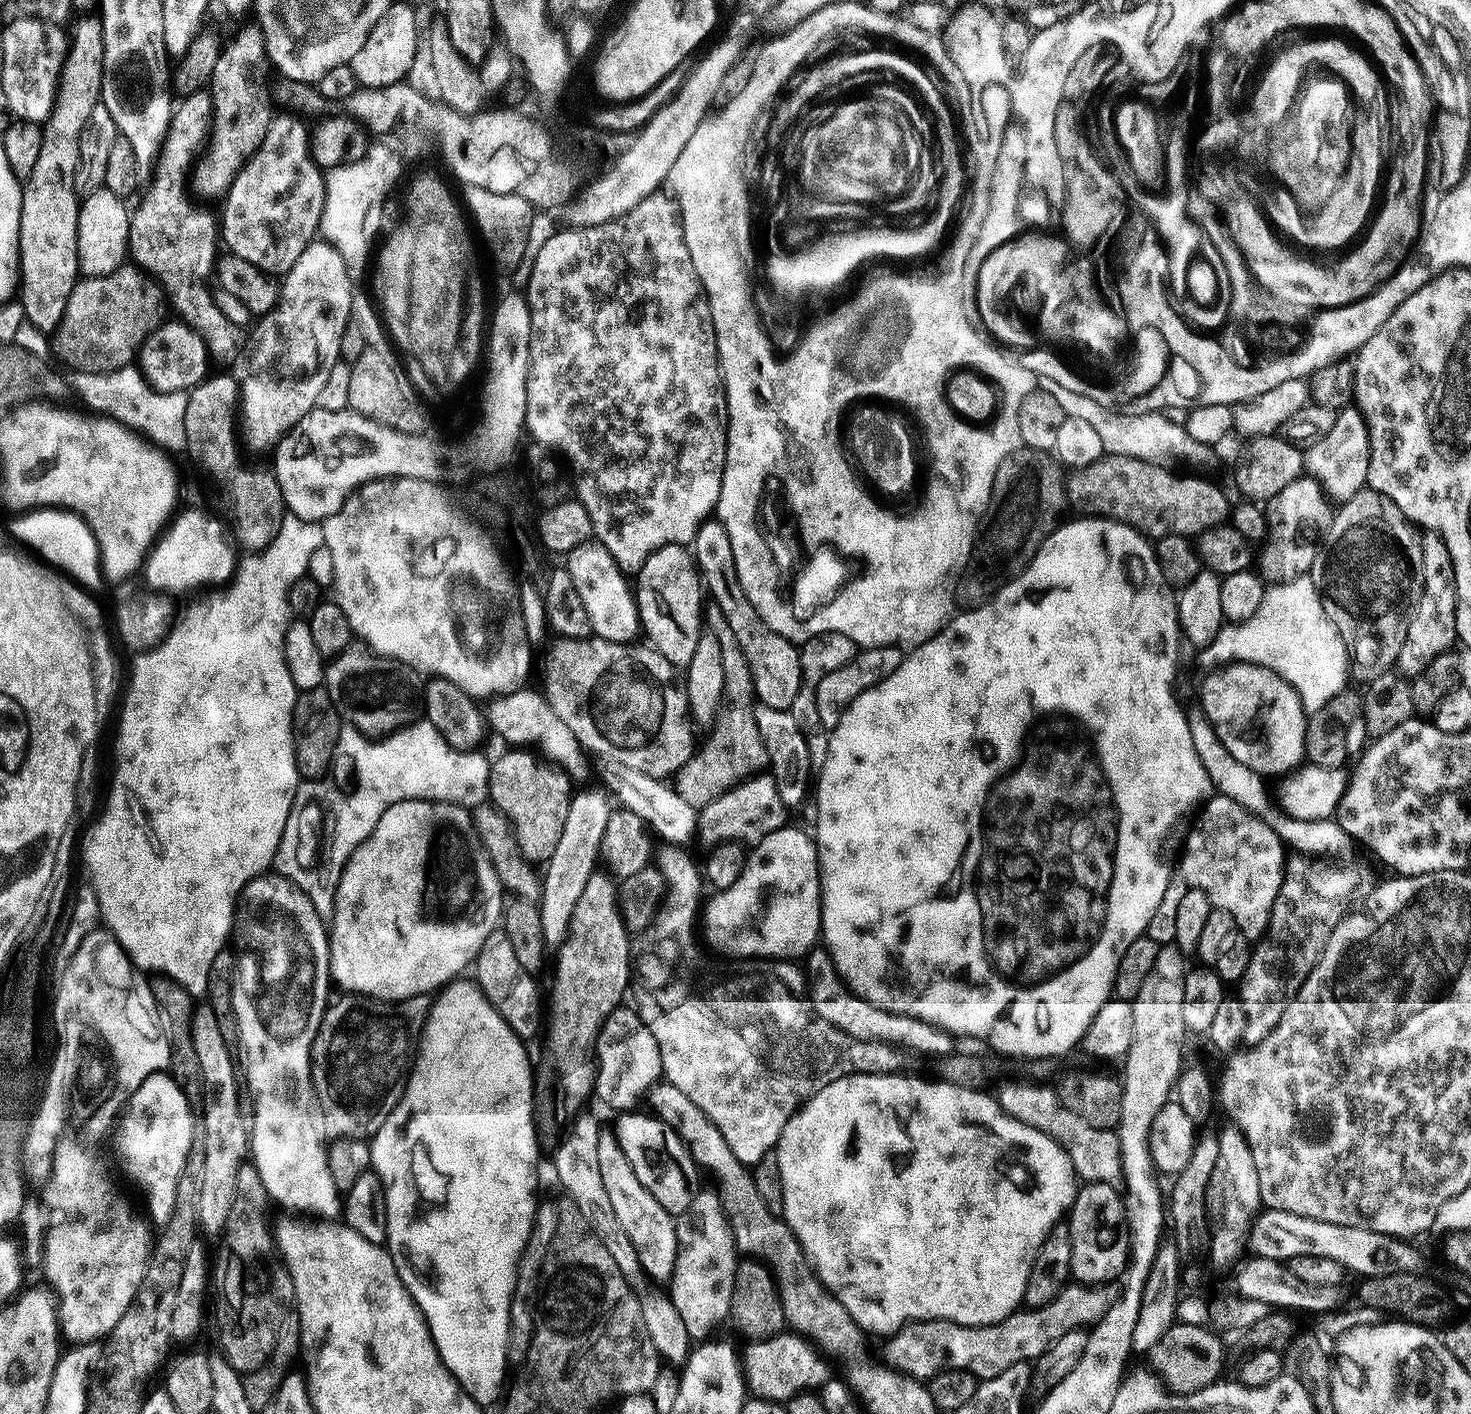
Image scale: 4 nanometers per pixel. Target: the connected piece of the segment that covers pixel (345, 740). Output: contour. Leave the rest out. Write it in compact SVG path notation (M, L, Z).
M416 722L399 732L393 732L387 738L376 739L365 736L357 728L341 727L330 778L304 780L292 798L290 818L286 818L286 830L280 843L280 852L292 855L292 865L286 869L288 879L295 881L308 895L314 910L321 917L331 917L336 908L336 887L340 885L340 875L354 850L372 833L374 826L378 826L378 818L382 818L390 806L403 800L430 800L457 806L475 806L489 799L490 760L480 754L476 750L460 752L457 748L451 748L439 730L427 722Z

